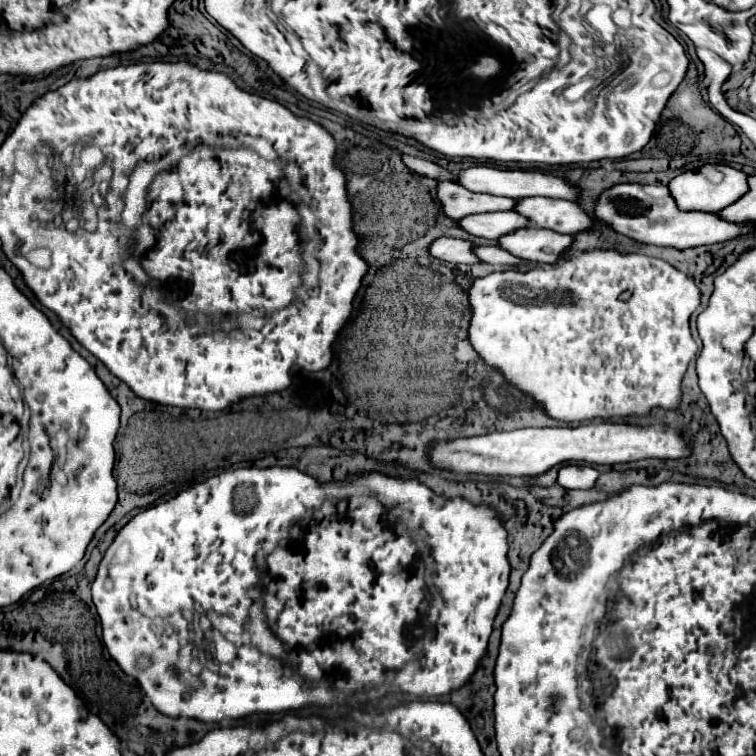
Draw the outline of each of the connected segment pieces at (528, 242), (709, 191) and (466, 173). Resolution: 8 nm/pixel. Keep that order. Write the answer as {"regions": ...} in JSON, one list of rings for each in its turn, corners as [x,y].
{"regions":[[[[516,229],[498,239],[498,247],[512,253],[514,257],[536,261],[536,263],[556,263],[558,257],[572,243],[572,235],[562,235],[550,229]]],[[[716,165],[722,173],[720,183],[712,183],[702,171],[686,171],[668,183],[670,195],[682,211],[718,213],[746,193],[746,175],[728,165]]],[[[470,167],[470,169],[462,169],[456,173],[454,183],[474,191],[474,193],[490,193],[490,195],[504,195],[504,197],[512,197],[512,199],[522,199],[522,197],[558,197],[558,199],[570,199],[574,201],[580,193],[578,187],[572,187],[568,181],[552,177],[552,175],[544,175],[544,173],[532,173],[532,171],[502,171],[496,167]]]]}

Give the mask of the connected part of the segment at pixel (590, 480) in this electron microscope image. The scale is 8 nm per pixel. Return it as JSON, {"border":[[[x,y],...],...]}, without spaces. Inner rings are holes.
{"border":[[[568,465],[560,469],[558,485],[566,489],[592,489],[598,475],[600,473],[590,465]]]}

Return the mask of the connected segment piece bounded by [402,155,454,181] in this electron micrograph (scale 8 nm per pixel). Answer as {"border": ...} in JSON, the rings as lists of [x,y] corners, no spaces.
{"border":[[[402,155],[402,161],[406,163],[406,167],[414,173],[420,173],[420,175],[428,175],[436,181],[452,181],[454,173],[438,167],[436,163],[432,161],[426,161],[426,159],[420,159],[420,157],[412,157],[412,155]]]}

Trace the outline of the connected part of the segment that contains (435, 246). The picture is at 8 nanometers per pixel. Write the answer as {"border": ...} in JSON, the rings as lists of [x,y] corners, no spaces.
{"border":[[[438,237],[430,243],[428,253],[432,257],[448,261],[448,263],[478,263],[478,259],[470,253],[470,249],[474,249],[474,243],[470,243],[470,241]]]}

